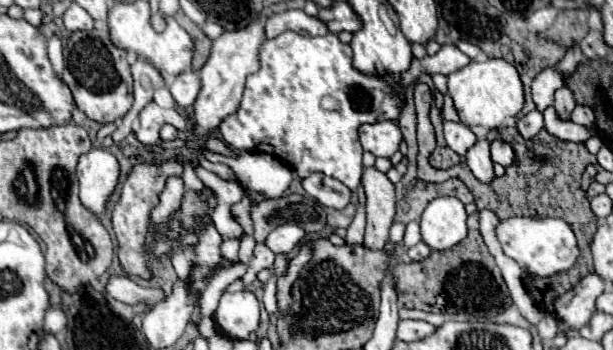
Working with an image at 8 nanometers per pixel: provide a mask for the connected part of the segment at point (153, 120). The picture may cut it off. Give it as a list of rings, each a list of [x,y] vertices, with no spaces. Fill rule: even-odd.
[[[151,103],[139,115],[139,129],[135,131],[137,141],[141,145],[147,145],[147,147],[157,145],[157,141],[159,141],[159,129],[165,123],[171,123],[179,131],[189,131],[189,121],[183,119],[175,109],[163,109],[163,107]]]

